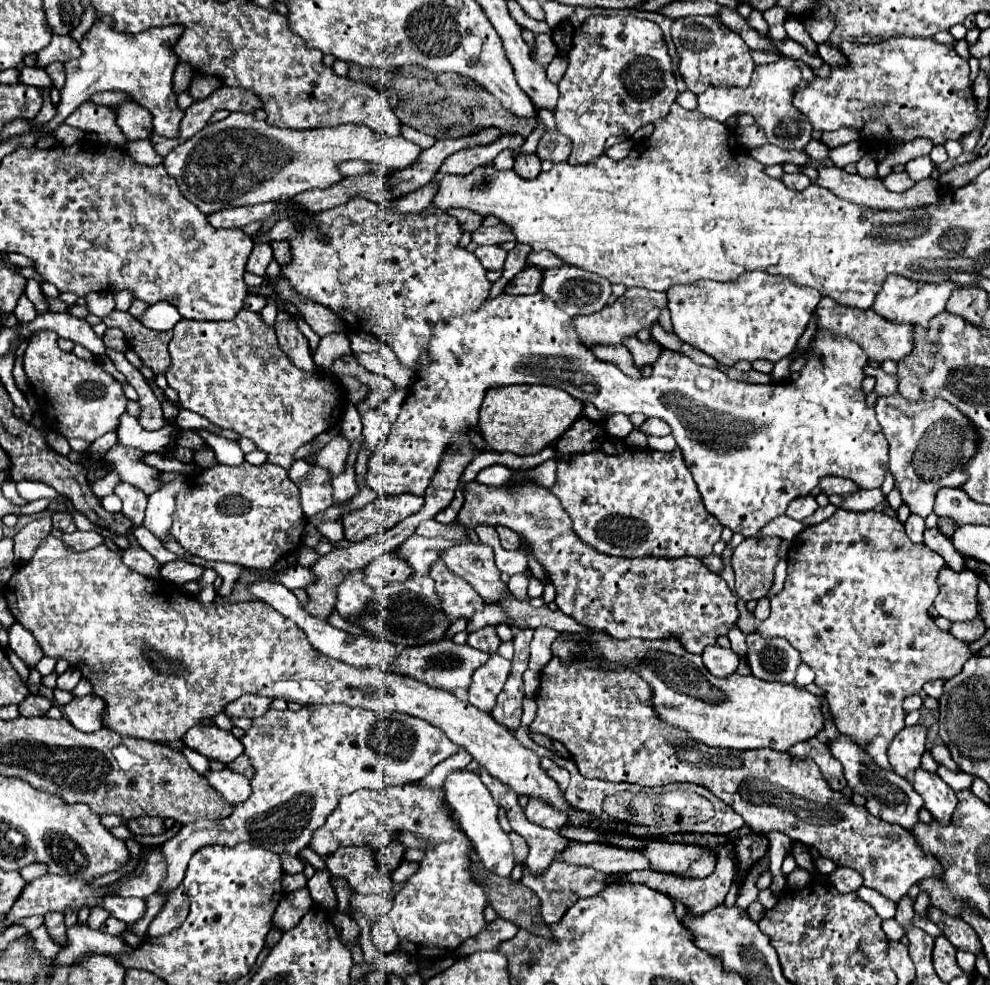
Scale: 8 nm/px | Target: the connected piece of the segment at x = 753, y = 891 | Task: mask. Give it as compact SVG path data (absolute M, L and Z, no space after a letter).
M753 865L747 875L745 875L745 881L741 883L741 889L739 889L739 895L737 895L737 905L741 909L747 909L753 901L757 901L757 879L761 877L765 869L761 865Z

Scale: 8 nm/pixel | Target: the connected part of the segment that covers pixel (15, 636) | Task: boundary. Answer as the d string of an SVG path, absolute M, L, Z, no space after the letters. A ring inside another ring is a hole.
M13 623L7 629L7 633L9 633L9 647L23 659L23 663L29 669L33 669L39 663L39 659L43 657L41 647L35 643L33 635L25 627L21 627L19 623Z

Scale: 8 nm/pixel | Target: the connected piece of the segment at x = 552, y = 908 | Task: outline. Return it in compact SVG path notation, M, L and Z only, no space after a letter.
M555 861L551 863L551 867L545 871L545 875L531 875L527 871L527 867L523 869L523 879L521 883L527 885L529 889L533 889L537 893L537 897L541 899L541 915L543 915L543 921L547 925L553 925L553 923L559 923L561 921L561 915L565 915L565 911L569 907L573 907L573 903L577 903L579 897L593 897L597 893L601 893L607 885L611 883L621 883L621 877L625 873L617 873L615 877L613 875L605 875L601 871L593 871L591 867L577 867L577 865L569 865L569 863L561 863L561 861Z

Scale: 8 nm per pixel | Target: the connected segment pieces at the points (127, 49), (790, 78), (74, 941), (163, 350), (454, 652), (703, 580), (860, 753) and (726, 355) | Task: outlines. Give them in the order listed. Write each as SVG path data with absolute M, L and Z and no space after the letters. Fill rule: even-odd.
M97 19L93 27L81 39L81 59L65 63L67 83L61 89L61 103L57 105L57 115L43 127L41 137L49 137L51 129L57 129L81 103L85 103L97 91L123 91L131 101L139 103L153 115L153 133L177 139L179 123L185 111L177 105L177 95L173 91L173 73L179 63L173 43L181 37L183 27L153 27L137 35L113 31L113 19Z
M781 59L777 63L769 65L757 65L753 71L751 85L741 89L741 87L731 87L731 89L721 89L721 87L709 87L703 95L697 97L699 101L699 111L711 119L717 119L725 123L731 115L737 113L751 113L757 121L757 125L765 131L767 141L781 147L781 149L805 149L807 143L811 141L813 127L807 121L805 115L801 115L793 105L793 89L801 83L801 69L789 61Z
M75 925L71 929L67 929L67 943L55 957L57 967L63 965L71 965L79 955L87 953L87 951L97 951L97 953L125 953L131 951L133 947L125 945L123 939L119 937L119 941L115 941L113 935L101 933L101 931L93 931L87 925Z
M113 311L109 317L103 319L107 327L117 327L125 333L129 349L133 349L143 365L151 367L155 375L163 375L171 363L167 345L171 341L171 331L155 331L147 329L139 319L129 313Z
M441 639L435 643L405 647L399 653L397 661L391 665L391 671L397 671L401 675L409 675L413 679L419 679L419 681L431 685L431 687L443 687L447 691L455 691L455 689L469 689L473 671L479 665L483 665L487 659L489 659L489 653L477 651L469 645L455 645L451 639Z
M473 481L465 487L465 503L457 515L457 521L469 529L477 525L489 525L489 527L503 525L515 531L517 535L521 535L531 547L535 559L547 571L551 583L555 585L557 607L565 615L577 619L579 623L597 631L605 631L613 635L615 639L631 639L631 637L667 639L671 635L685 647L685 651L693 655L701 655L705 647L715 645L719 635L727 635L727 631L739 619L737 597L729 591L721 575L709 571L701 563L701 559L691 556L677 559L625 558L599 553L577 537L577 533L573 531L569 513L561 507L559 499L541 485L519 483L519 485L509 485L509 487L483 487L481 483Z
M841 737L835 743L831 743L831 753L833 753L835 759L841 761L841 765L845 769L847 785L853 791L857 791L857 793L861 793L861 795L867 797L865 807L867 807L867 811L871 815L875 815L879 819L885 819L889 823L897 823L897 825L905 827L907 831L911 831L915 827L915 823L919 821L917 813L923 807L923 803L921 803L921 797L913 791L913 785L905 777L899 777L893 771L885 771L885 769L877 767L863 749L855 747L849 741L849 737L847 739Z
M749 271L747 275L741 275L741 279L735 279L735 283L717 283L709 279L701 279L691 285L677 283L669 289L667 295L667 309L671 313L675 335L685 343L711 355L717 363L723 363L725 367L733 367L737 361L753 363L757 359L777 363L779 359L787 357L789 351L795 349L821 299L819 291L813 291L805 285L797 285L781 275L769 275L767 271Z

